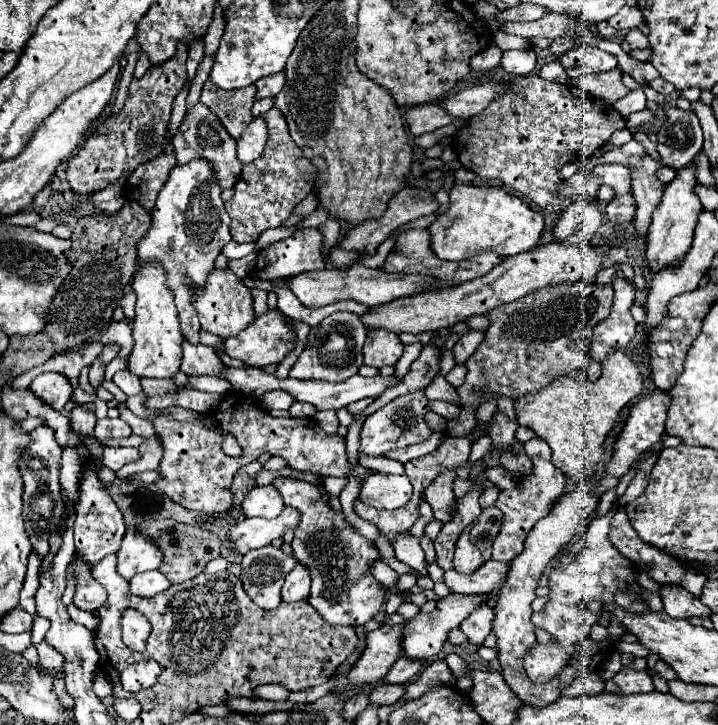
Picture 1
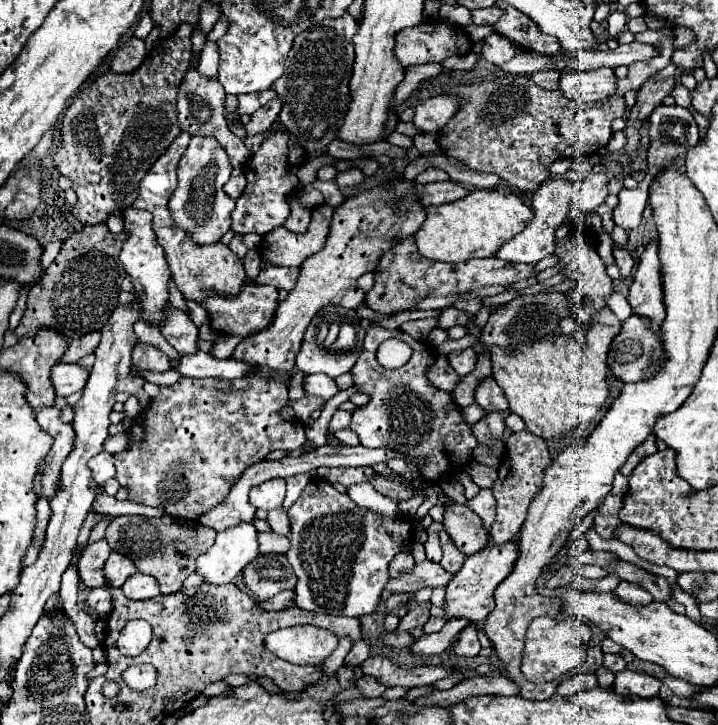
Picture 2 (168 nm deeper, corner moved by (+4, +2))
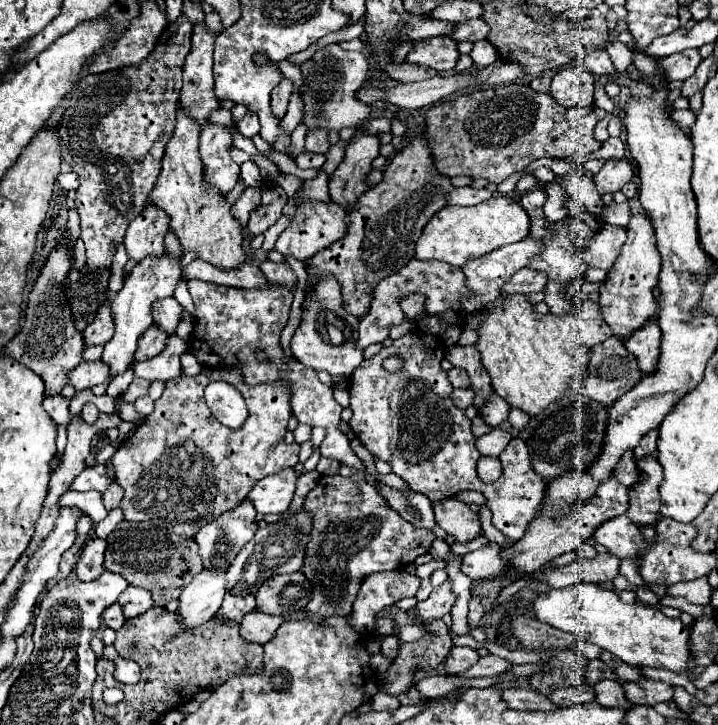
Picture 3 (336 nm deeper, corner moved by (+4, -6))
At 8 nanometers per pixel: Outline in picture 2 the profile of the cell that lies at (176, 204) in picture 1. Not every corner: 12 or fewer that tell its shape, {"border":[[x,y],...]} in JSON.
{"border":[[192,136],[168,208],[198,244],[230,230],[232,164]]}

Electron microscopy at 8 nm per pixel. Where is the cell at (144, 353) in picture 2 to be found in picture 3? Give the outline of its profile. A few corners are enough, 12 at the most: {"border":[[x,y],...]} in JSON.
{"border":[[150,326],[138,340],[134,360],[148,360],[166,348],[166,332]]}

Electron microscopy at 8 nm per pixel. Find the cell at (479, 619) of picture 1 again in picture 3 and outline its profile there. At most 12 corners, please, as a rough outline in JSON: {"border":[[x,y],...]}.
{"border":[[452,646],[446,656],[446,674],[458,674],[478,662],[478,652]]}

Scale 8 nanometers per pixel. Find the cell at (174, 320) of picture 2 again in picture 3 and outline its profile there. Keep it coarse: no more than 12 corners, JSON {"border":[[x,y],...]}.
{"border":[[174,298],[152,304],[154,324],[176,336],[184,308]]}

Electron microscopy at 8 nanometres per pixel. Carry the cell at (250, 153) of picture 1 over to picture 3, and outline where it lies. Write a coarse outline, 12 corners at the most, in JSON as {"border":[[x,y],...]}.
{"border":[[284,78],[272,90],[272,110],[284,118],[292,82]]}

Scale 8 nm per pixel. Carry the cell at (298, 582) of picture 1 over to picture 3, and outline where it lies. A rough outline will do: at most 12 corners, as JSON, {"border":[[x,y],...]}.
{"border":[[252,610],[240,622],[246,642],[266,644],[284,620]]}

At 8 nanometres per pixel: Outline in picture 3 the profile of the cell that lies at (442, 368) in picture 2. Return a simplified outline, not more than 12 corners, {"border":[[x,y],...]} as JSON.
{"border":[[454,388],[452,400],[462,410],[472,404],[470,388]]}

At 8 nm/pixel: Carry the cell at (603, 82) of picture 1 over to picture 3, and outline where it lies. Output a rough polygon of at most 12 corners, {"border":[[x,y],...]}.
{"border":[[556,72],[550,94],[564,108],[594,104],[594,74]]}

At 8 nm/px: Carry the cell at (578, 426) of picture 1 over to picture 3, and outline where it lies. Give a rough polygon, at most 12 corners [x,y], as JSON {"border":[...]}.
{"border":[[506,296],[478,328],[494,392],[534,418],[612,334],[600,304]]}

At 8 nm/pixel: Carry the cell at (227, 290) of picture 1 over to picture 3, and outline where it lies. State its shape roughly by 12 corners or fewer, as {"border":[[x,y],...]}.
{"border":[[178,110],[148,204],[182,252],[222,270],[246,262],[244,234],[204,190],[200,126]]}

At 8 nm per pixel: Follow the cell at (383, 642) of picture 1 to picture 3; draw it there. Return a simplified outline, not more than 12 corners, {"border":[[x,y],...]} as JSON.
{"border":[[446,580],[416,604],[416,620],[428,624],[450,612],[454,594]]}

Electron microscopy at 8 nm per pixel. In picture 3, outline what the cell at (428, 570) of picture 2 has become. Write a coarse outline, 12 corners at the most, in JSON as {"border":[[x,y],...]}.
{"border":[[402,568],[364,578],[350,626],[374,630],[374,618],[416,596],[420,578]]}

